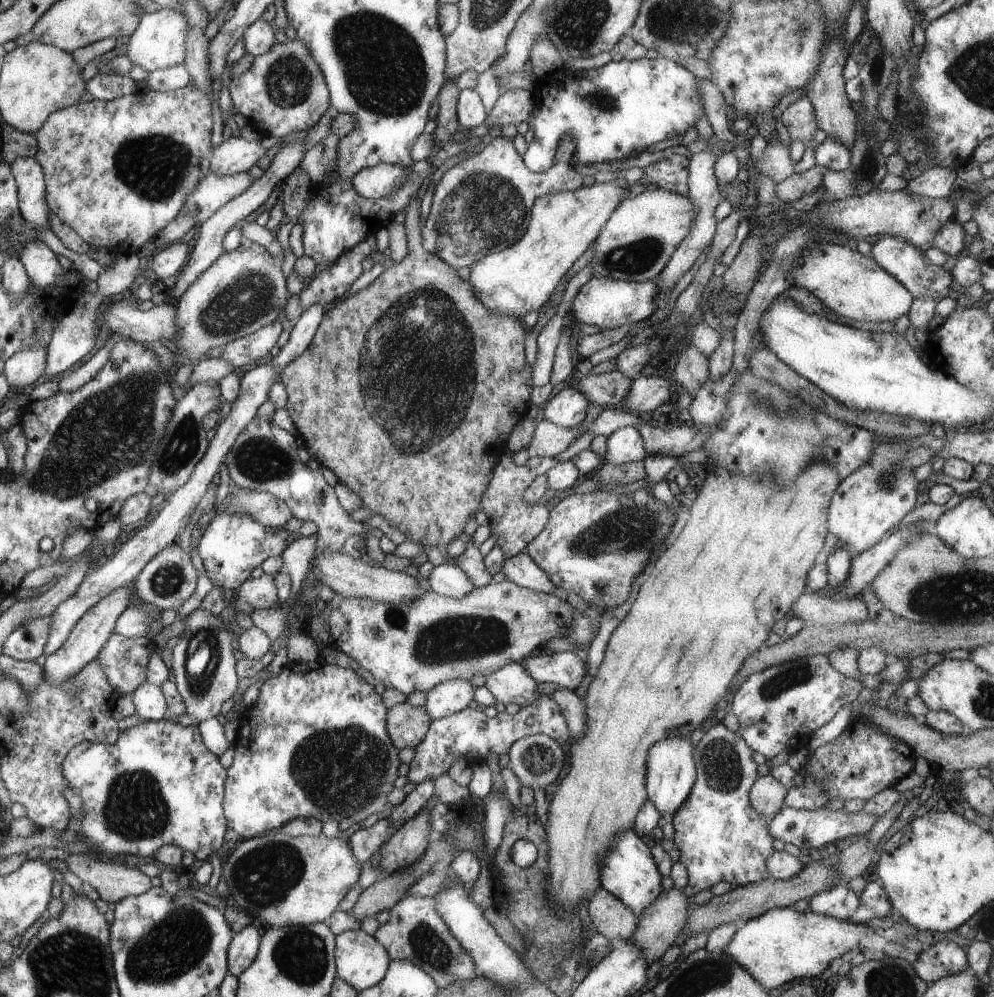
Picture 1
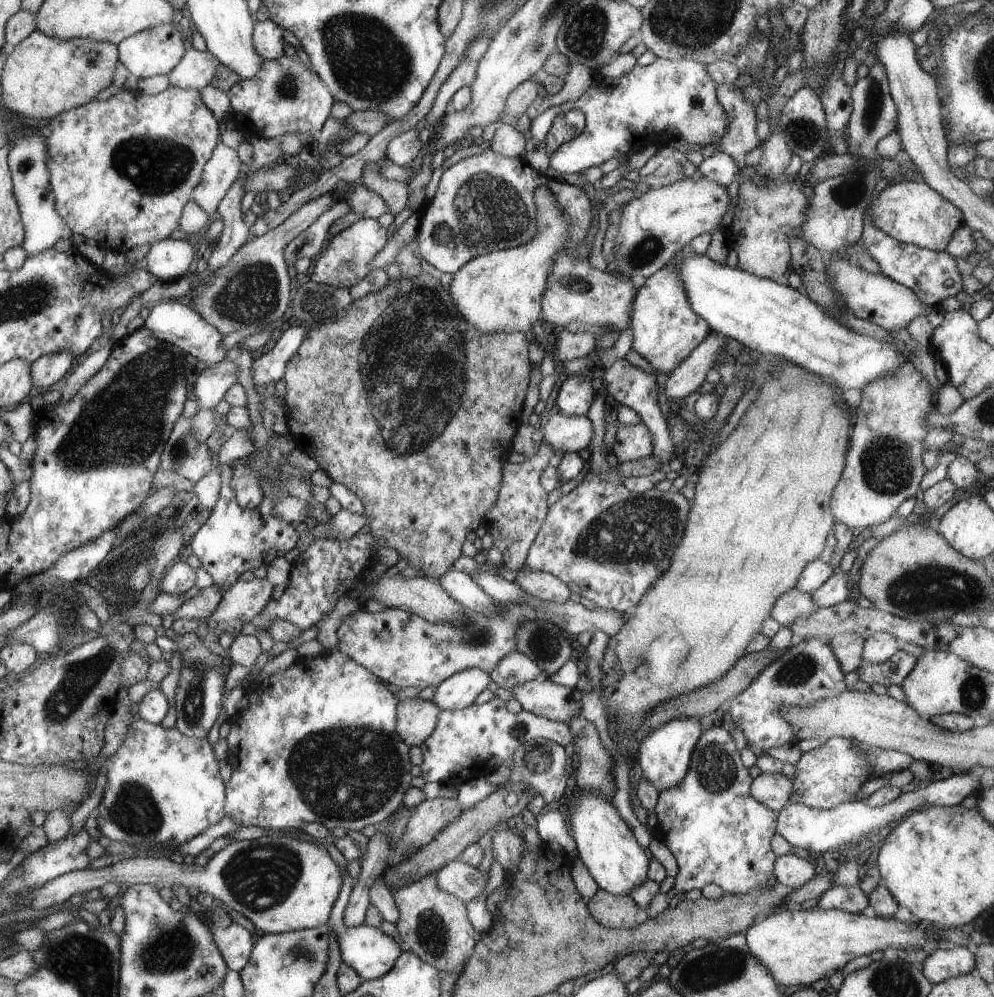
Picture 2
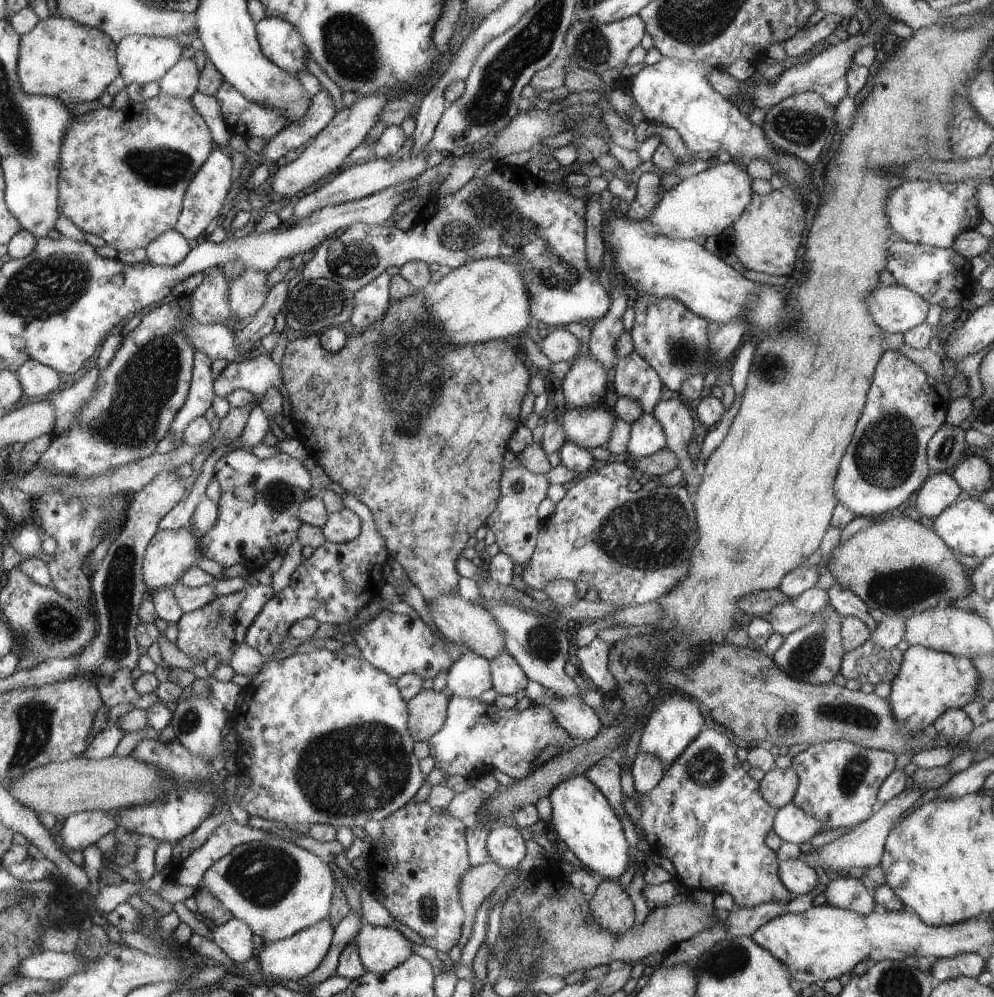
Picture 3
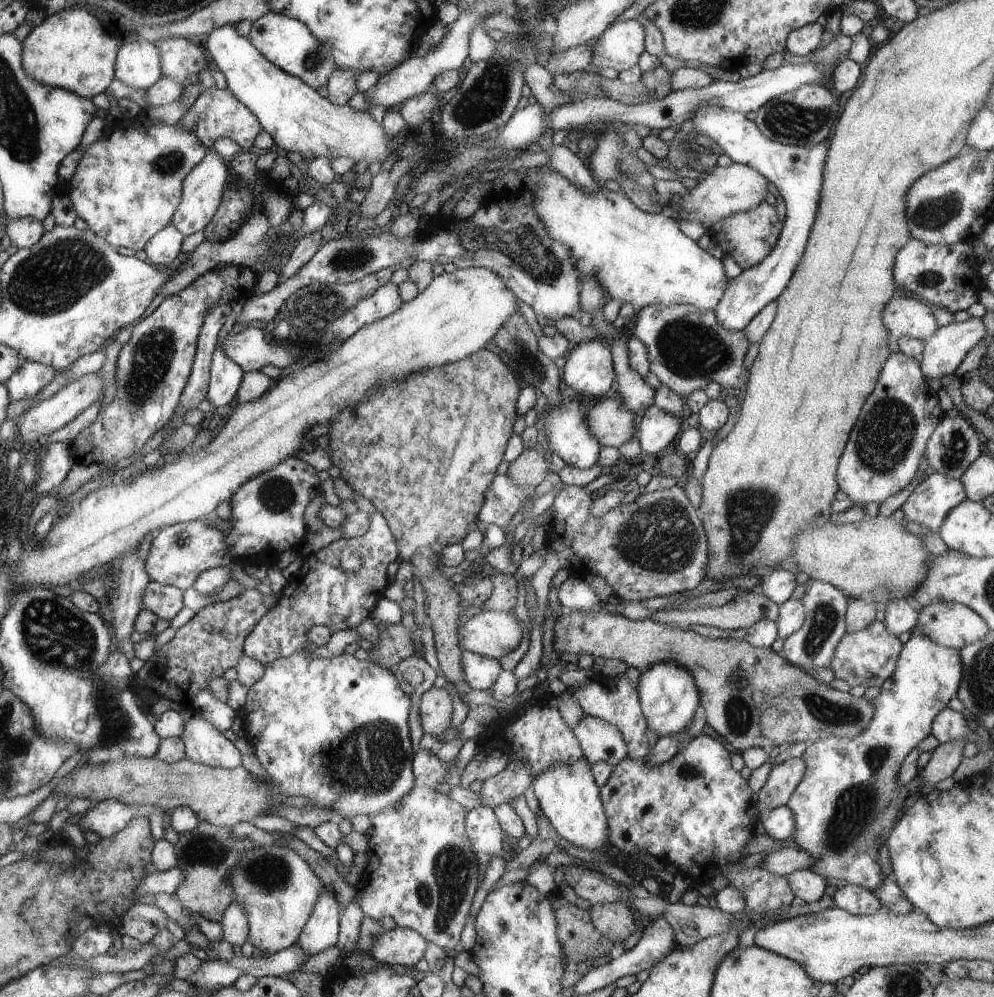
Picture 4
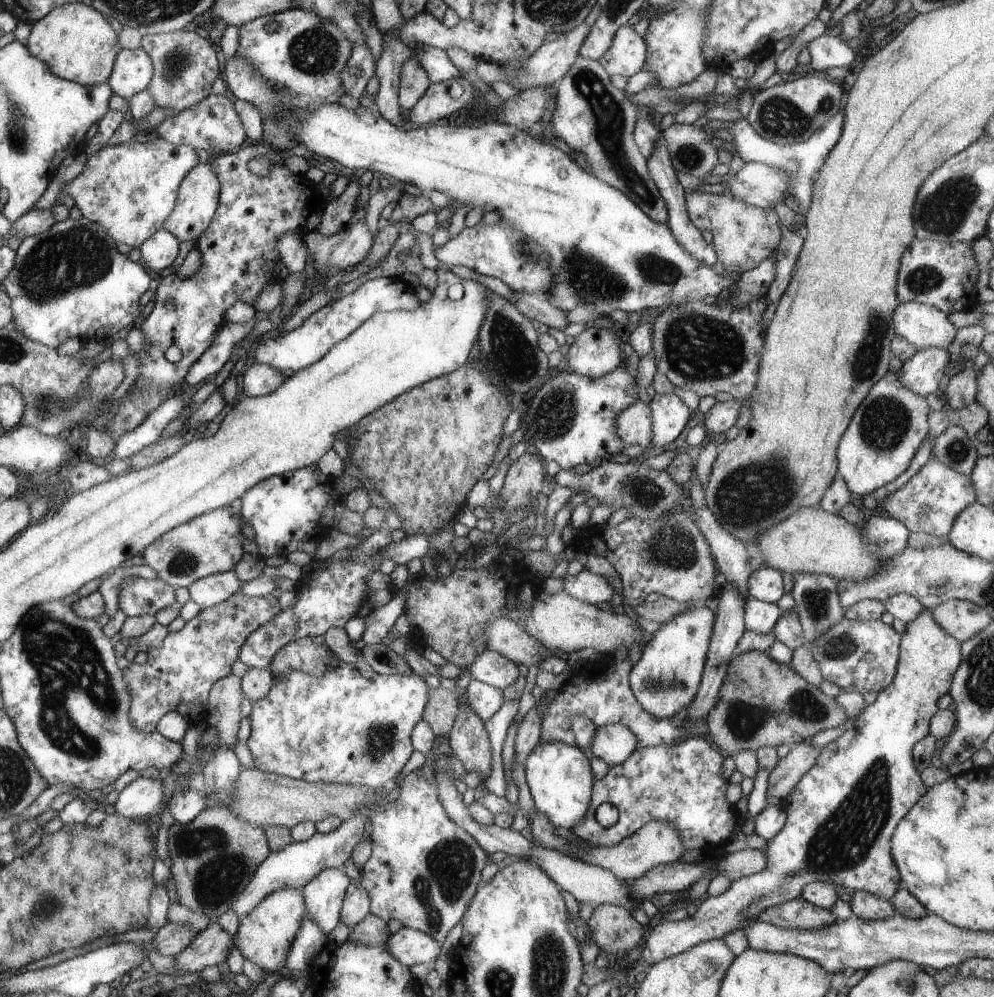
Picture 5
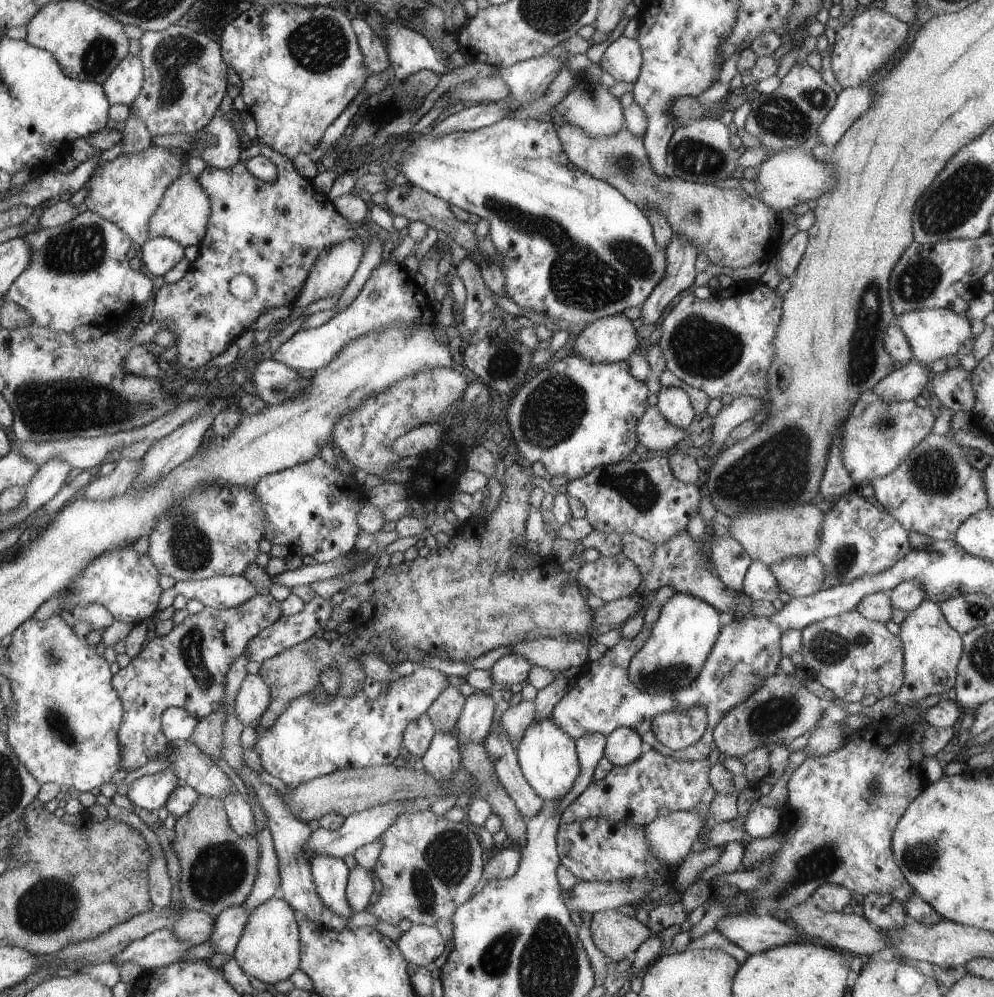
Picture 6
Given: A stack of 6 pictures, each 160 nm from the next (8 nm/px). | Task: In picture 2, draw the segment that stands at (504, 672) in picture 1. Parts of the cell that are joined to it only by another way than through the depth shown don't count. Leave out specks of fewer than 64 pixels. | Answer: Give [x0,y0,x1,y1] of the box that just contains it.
[512,676,585,724]

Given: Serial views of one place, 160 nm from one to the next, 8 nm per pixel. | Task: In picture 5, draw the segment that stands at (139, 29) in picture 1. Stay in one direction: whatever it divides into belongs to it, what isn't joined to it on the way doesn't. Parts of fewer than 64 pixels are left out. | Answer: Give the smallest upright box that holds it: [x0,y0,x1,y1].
[108,47,153,101]

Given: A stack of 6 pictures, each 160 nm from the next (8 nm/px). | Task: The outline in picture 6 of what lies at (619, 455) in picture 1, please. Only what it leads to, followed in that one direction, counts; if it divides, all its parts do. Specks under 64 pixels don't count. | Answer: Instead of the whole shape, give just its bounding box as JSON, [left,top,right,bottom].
[657,386,696,429]

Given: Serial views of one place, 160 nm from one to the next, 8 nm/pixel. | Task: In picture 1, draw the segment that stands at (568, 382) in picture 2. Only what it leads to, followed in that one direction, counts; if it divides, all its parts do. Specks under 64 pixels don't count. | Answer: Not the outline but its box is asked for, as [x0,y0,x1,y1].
[542,386,589,428]

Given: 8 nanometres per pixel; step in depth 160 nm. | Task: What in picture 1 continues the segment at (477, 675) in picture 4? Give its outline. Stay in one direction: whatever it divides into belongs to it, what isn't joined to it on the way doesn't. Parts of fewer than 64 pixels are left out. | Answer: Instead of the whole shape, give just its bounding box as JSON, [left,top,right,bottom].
[423,680,475,720]

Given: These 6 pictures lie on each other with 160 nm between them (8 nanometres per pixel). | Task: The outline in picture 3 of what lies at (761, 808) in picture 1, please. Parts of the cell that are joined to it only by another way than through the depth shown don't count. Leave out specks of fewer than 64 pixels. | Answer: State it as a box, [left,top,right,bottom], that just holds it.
[759,767,799,810]

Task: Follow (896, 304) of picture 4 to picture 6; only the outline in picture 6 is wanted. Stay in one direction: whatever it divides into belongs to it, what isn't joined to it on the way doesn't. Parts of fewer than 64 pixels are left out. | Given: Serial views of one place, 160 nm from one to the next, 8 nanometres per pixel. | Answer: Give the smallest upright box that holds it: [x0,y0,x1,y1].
[894,308,973,366]

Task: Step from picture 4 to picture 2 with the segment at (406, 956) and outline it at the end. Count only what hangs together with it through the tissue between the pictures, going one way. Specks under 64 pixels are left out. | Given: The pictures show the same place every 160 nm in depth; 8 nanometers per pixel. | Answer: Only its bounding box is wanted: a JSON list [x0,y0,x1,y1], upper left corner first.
[326,841,403,980]

